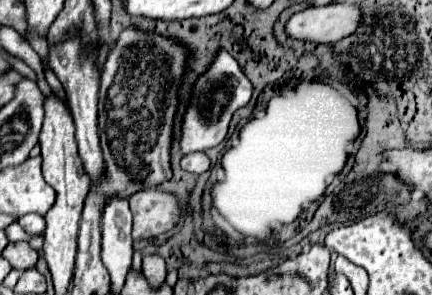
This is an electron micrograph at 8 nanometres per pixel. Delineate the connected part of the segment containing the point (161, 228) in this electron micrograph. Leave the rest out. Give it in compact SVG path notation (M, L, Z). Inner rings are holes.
M147 188L129 198L133 212L133 240L157 238L177 226L181 208L177 196L165 190Z

